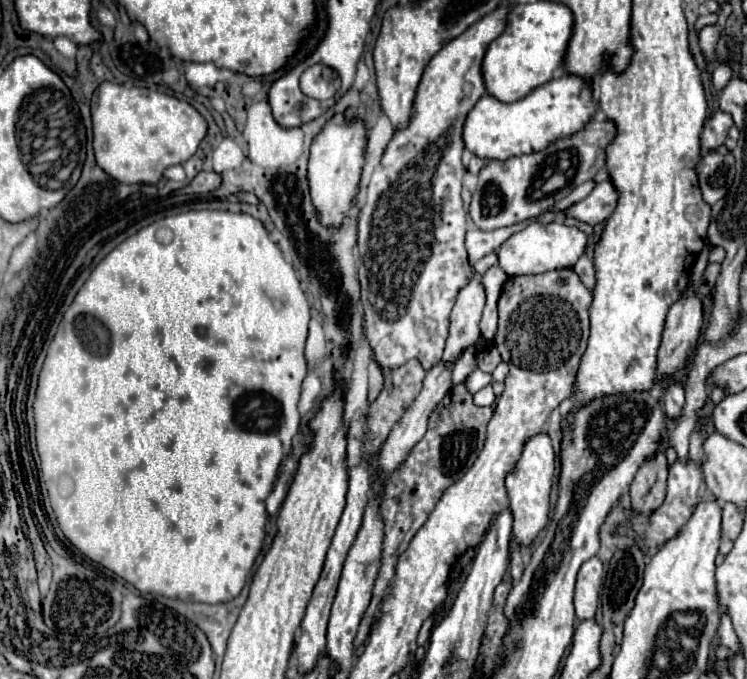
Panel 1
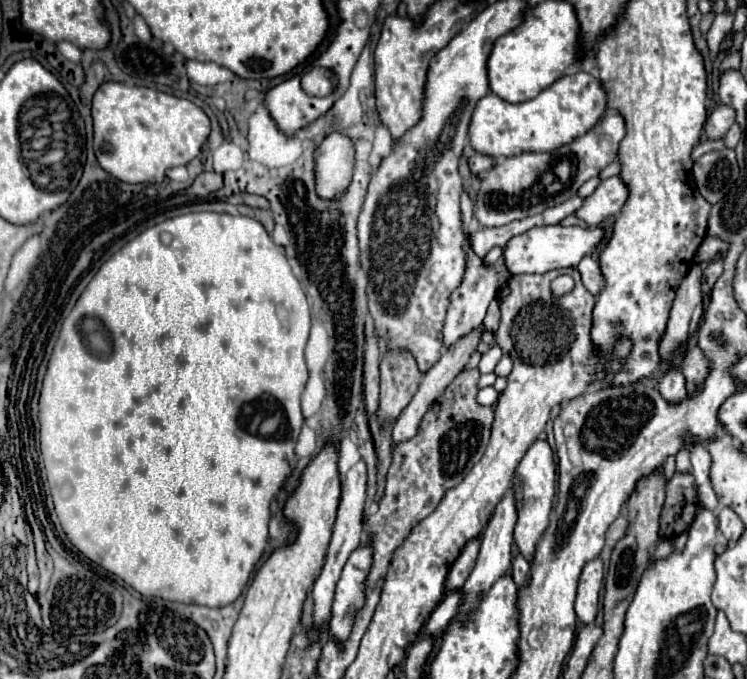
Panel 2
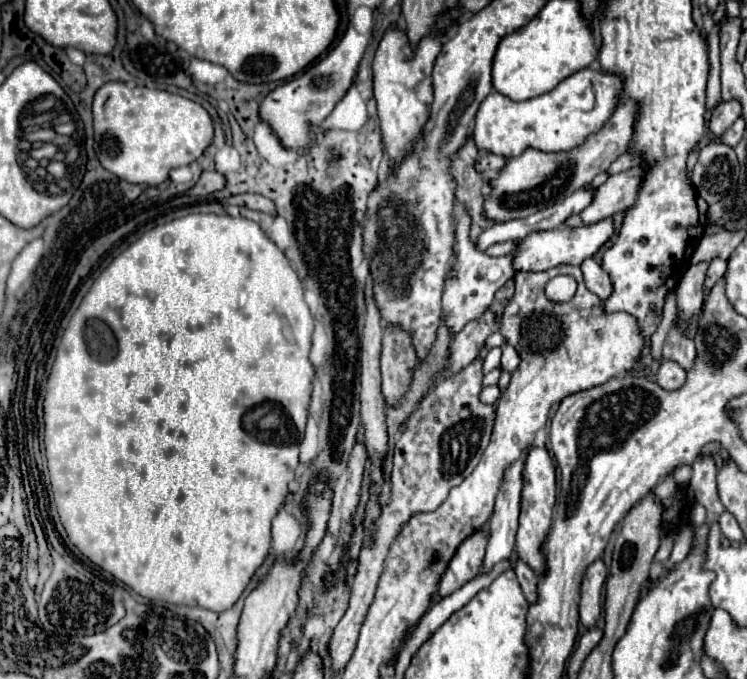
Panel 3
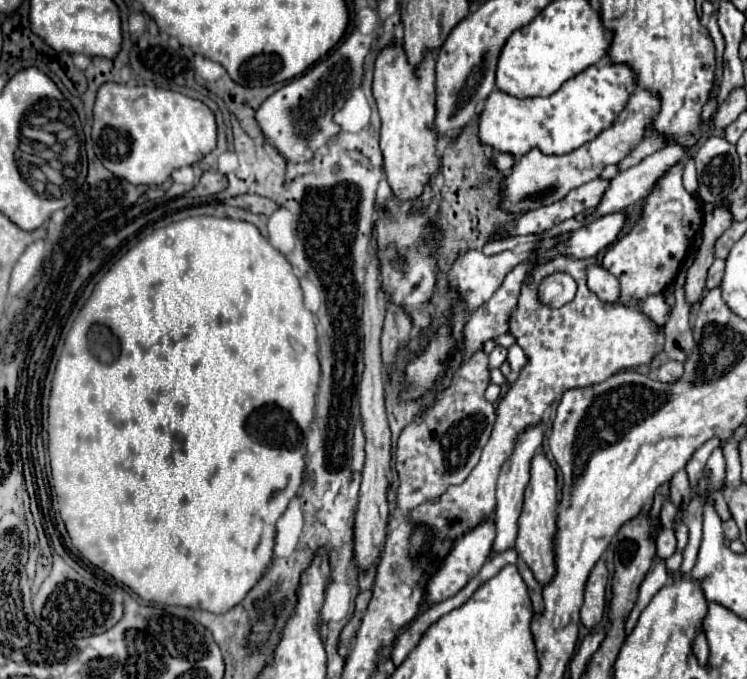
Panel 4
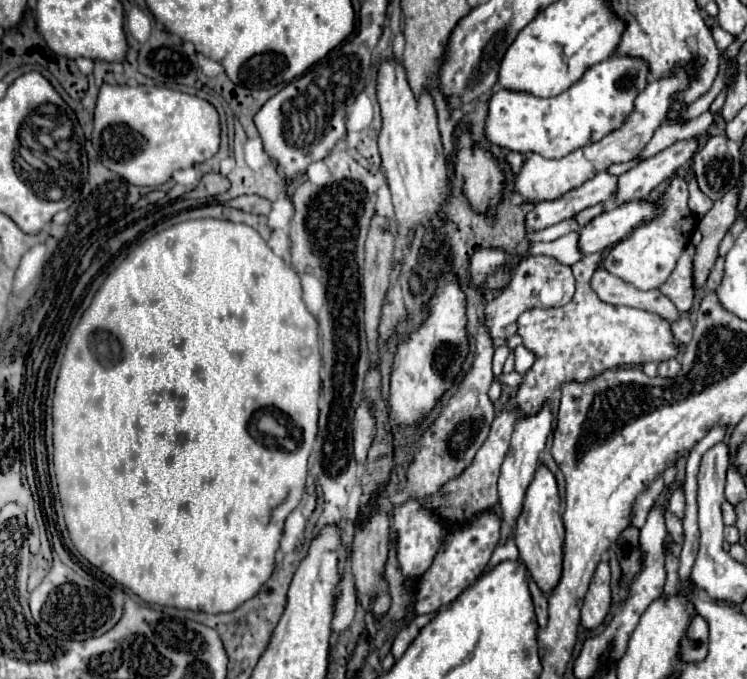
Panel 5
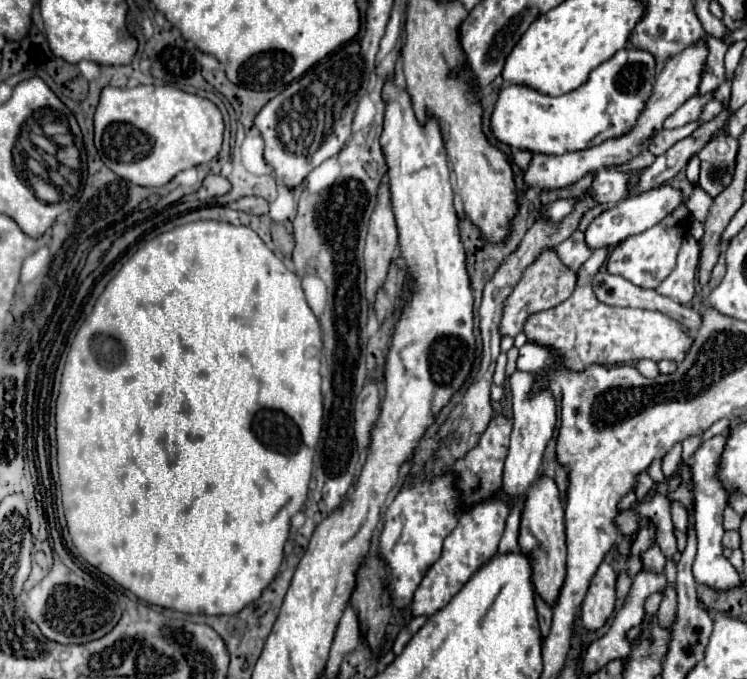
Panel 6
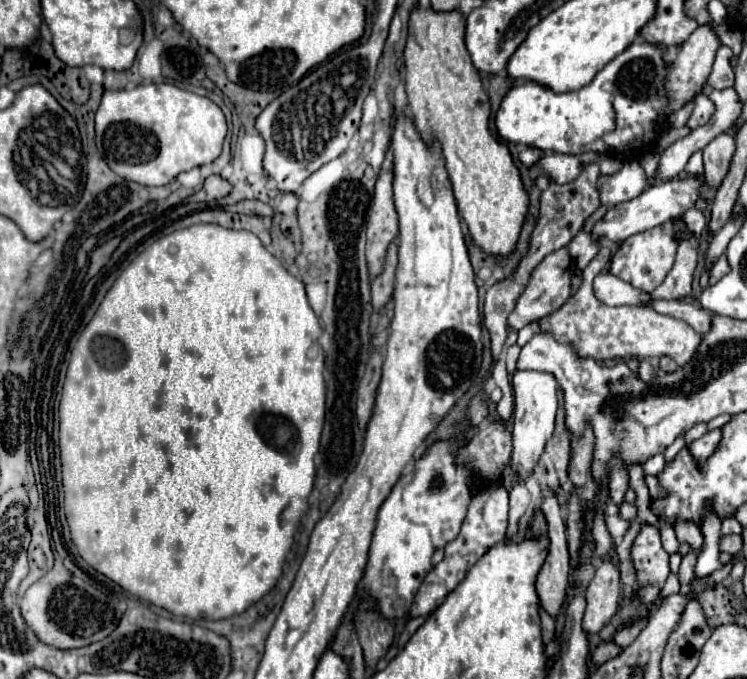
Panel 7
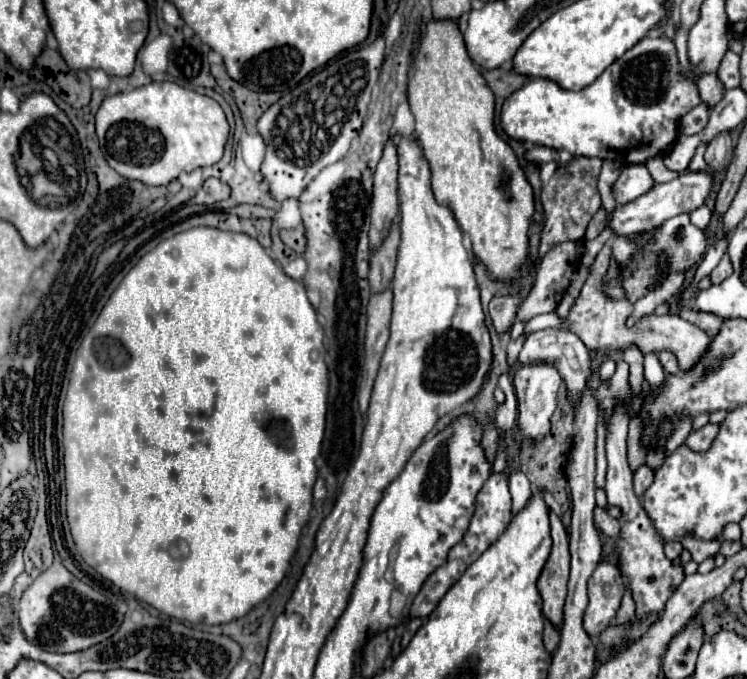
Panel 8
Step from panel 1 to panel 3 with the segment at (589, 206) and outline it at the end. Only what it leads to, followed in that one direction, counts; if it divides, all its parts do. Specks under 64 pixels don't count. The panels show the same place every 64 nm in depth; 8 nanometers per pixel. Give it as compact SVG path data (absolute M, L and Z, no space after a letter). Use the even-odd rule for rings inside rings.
M634 166L626 172L610 176L598 190L590 206L586 206L580 212L580 218L584 225L596 224L604 218L612 218L618 212L624 212L630 208L636 200L638 188L642 178L646 176L644 166Z

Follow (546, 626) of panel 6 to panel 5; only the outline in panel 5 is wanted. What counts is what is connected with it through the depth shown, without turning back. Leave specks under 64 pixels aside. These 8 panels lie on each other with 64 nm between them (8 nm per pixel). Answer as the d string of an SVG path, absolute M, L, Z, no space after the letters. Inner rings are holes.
M528 574L528 584L530 584L530 594L532 594L532 600L534 600L538 624L540 626L546 626L546 622L548 622L548 602L546 602L546 594L536 586L536 582L532 580L530 574Z

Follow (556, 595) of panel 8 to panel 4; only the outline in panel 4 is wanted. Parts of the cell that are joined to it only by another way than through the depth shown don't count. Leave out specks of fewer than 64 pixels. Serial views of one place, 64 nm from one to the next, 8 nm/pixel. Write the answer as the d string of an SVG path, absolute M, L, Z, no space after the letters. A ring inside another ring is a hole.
M538 452L530 462L530 482L524 492L524 508L518 520L518 538L514 550L530 566L540 584L548 584L556 572L554 566L554 536L556 536L556 472L544 452Z

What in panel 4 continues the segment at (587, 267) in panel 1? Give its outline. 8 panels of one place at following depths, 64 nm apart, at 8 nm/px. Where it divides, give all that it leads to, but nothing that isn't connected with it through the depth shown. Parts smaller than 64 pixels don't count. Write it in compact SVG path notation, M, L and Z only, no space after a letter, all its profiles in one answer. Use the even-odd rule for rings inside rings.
M590 264L586 268L586 278L588 278L588 288L604 302L614 302L620 294L620 286L618 280L606 272L600 264Z

